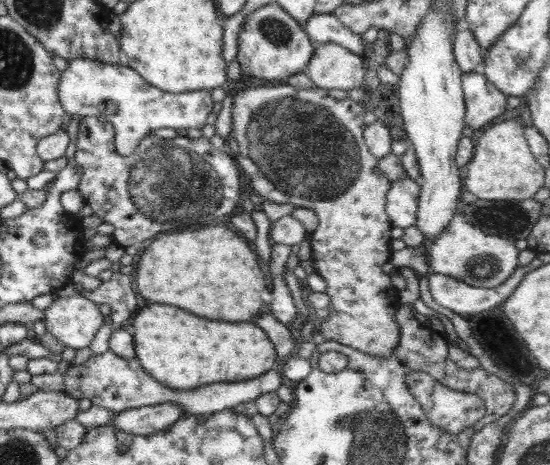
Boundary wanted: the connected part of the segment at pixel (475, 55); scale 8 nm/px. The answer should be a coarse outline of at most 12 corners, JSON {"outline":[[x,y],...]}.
{"outline":[[470,30],[457,31],[453,53],[462,72],[480,70],[484,50]]}

